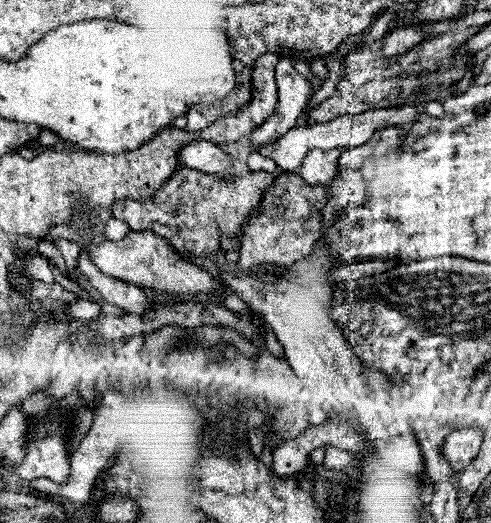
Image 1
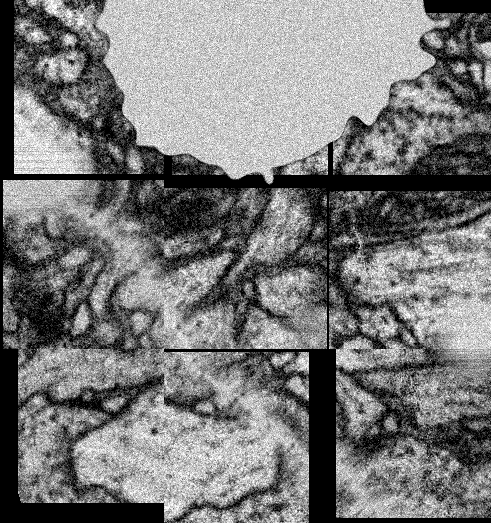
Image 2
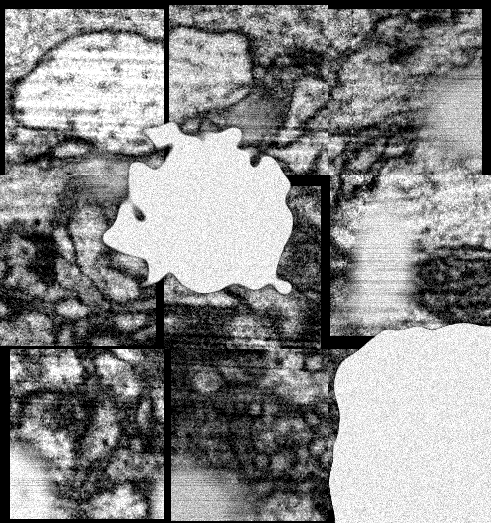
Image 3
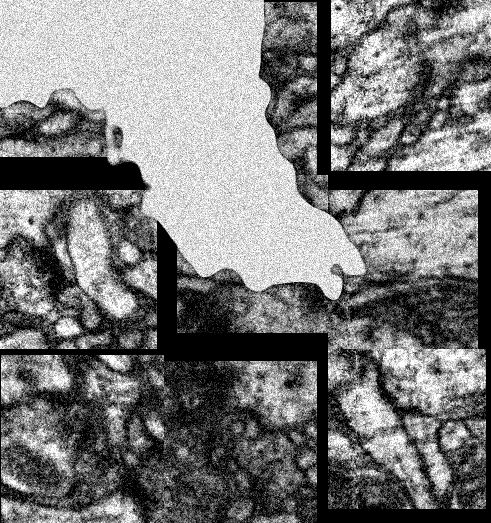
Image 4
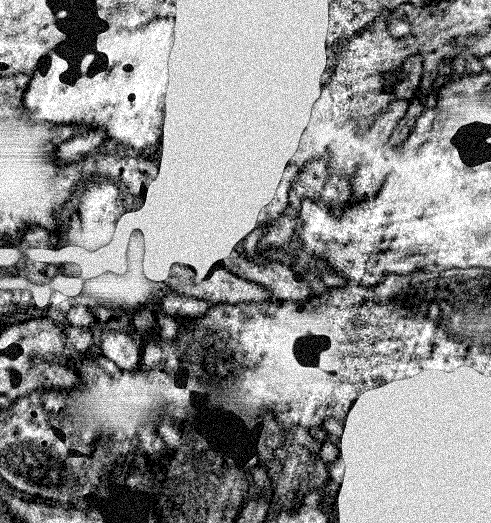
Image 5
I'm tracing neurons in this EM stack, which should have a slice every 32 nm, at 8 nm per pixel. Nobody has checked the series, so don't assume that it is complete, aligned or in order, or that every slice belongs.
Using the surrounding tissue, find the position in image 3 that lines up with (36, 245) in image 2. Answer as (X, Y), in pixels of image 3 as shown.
(44, 332)

